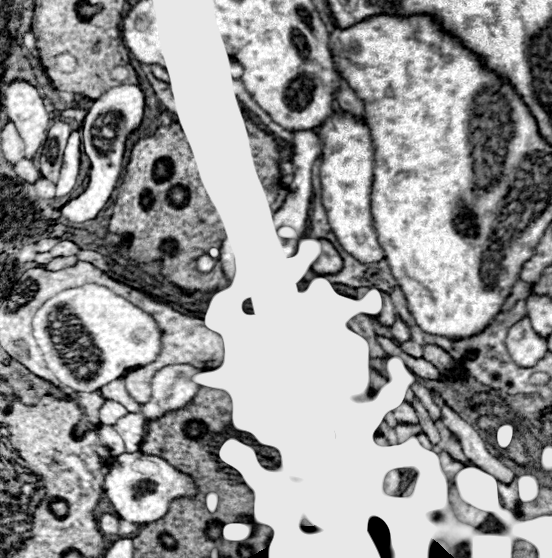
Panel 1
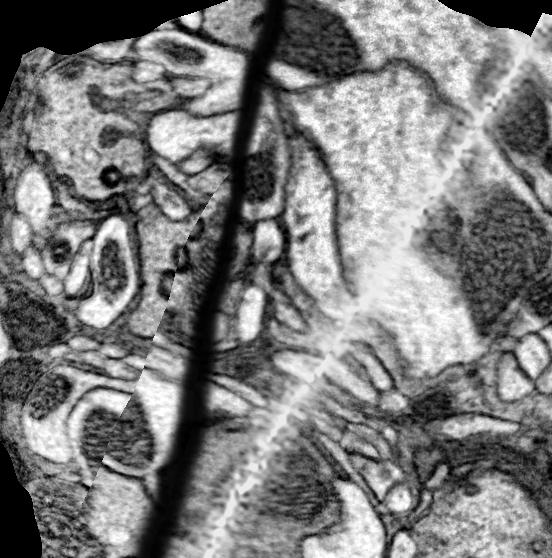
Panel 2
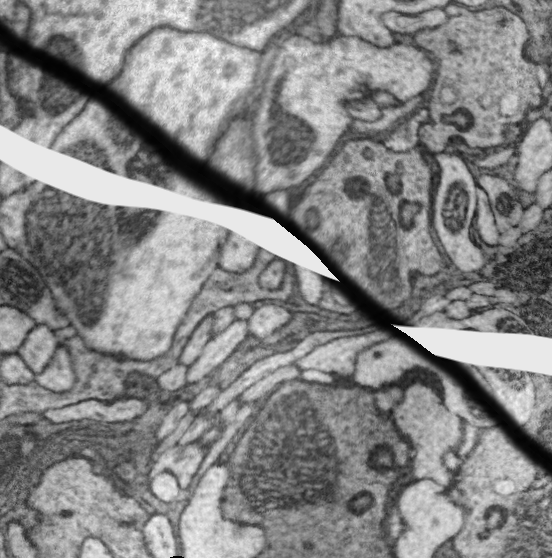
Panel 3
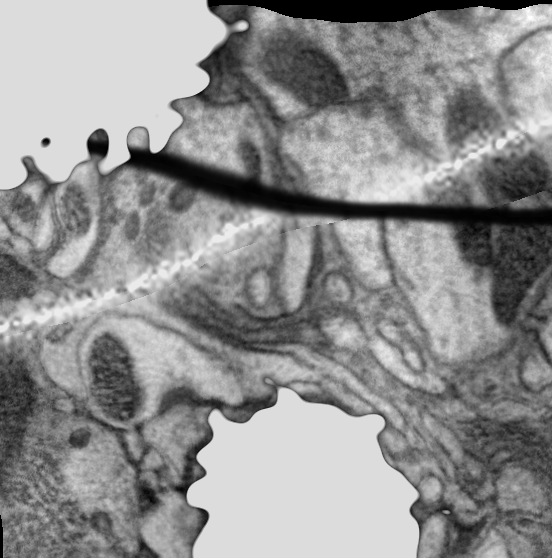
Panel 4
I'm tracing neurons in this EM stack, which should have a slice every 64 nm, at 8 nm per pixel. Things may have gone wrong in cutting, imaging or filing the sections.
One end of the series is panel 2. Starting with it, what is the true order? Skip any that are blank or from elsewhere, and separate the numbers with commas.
2, 3, 4, 1

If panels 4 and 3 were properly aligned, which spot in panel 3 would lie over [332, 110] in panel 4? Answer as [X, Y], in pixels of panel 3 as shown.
[203, 44]

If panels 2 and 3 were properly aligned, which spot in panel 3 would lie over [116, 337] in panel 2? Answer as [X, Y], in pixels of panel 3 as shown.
[452, 278]

